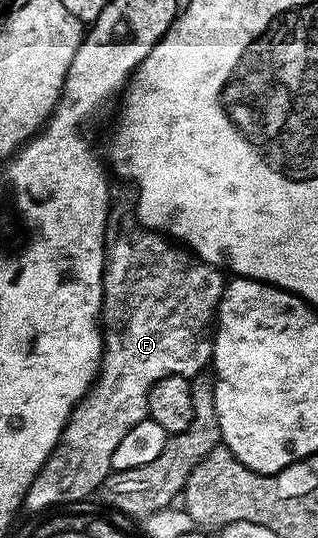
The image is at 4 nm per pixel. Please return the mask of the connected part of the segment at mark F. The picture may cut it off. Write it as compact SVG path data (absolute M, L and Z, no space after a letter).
M115 201L110 208L110 220L106 227L106 271L102 277L102 317L100 319L100 329L102 332L102 365L98 372L98 377L94 379L90 391L86 397L74 407L70 418L66 421L66 426L62 429L60 440L56 444L56 448L48 456L48 460L44 464L44 468L40 468L40 472L36 476L36 480L32 480L32 484L26 493L24 503L25 509L31 510L32 513L38 514L41 510L46 510L49 506L52 508L66 508L69 502L82 502L90 493L97 491L101 487L105 478L110 477L112 473L112 452L116 452L116 447L120 445L120 440L124 440L124 435L131 428L136 428L136 424L140 424L148 417L148 396L150 389L160 380L164 380L168 376L180 376L181 378L191 379L195 374L203 373L211 365L214 357L214 332L216 329L216 315L218 305L222 299L222 287L224 285L224 274L217 266L210 266L202 259L197 258L189 250L181 245L175 244L167 235L159 234L156 230L147 230L141 225L132 213L132 206L126 202Z

